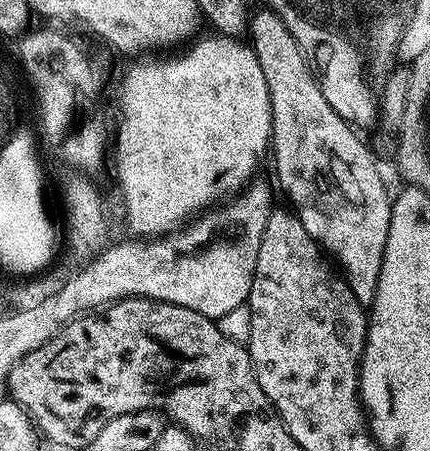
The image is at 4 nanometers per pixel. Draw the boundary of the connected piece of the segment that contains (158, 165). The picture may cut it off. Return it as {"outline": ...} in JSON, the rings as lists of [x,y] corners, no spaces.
{"outline":[[[215,33],[213,37],[199,37],[197,40],[191,41],[187,45],[191,46],[183,54],[176,55],[175,58],[135,57],[138,59],[123,72],[122,79],[118,82],[118,131],[115,134],[113,131],[112,134],[112,162],[114,158],[114,174],[118,177],[119,188],[122,189],[122,202],[126,205],[126,222],[130,225],[131,232],[134,233],[131,235],[165,236],[177,231],[187,220],[209,211],[215,204],[222,204],[233,199],[235,195],[255,181],[257,174],[254,173],[257,172],[262,157],[265,154],[267,157],[268,151],[271,149],[274,136],[272,104],[268,96],[268,84],[264,84],[264,71],[260,68],[260,60],[256,60],[254,47],[243,41],[241,37],[226,37],[219,33]]]}

